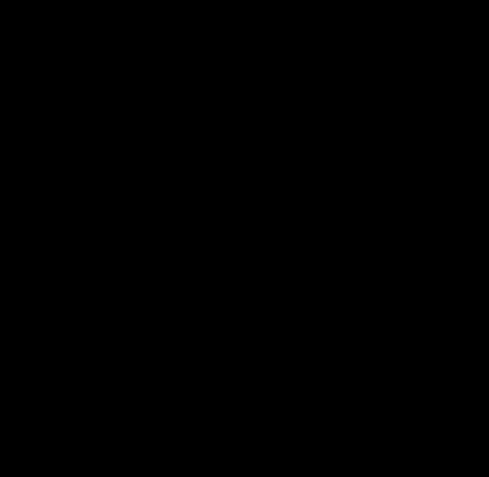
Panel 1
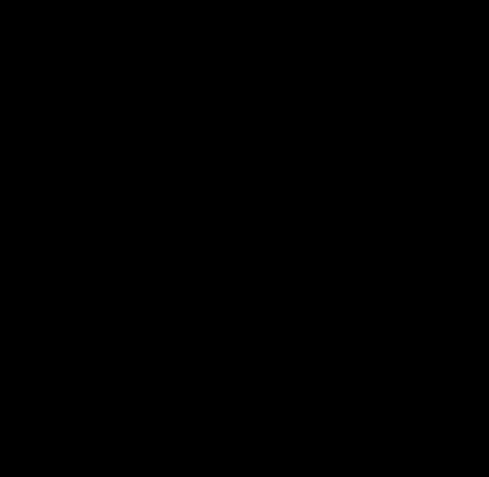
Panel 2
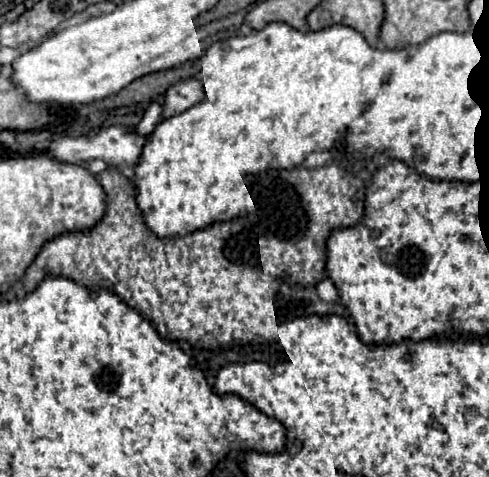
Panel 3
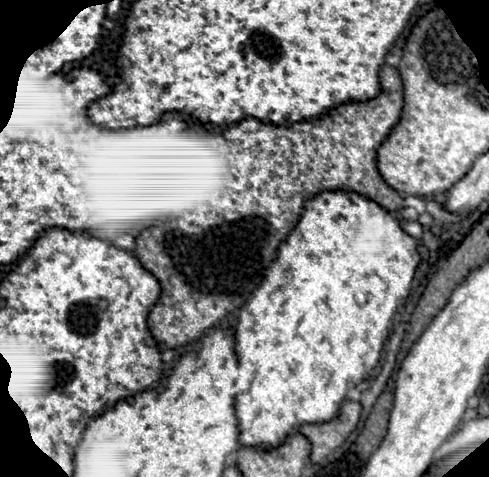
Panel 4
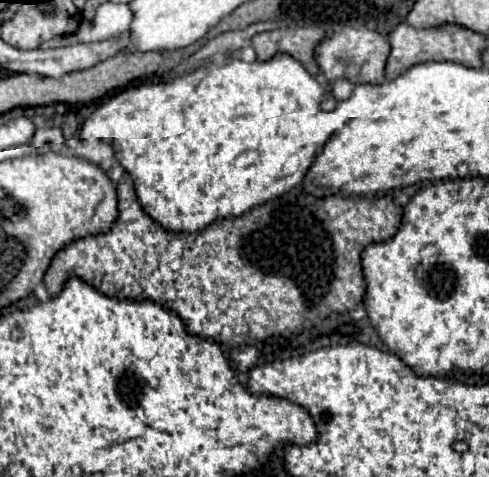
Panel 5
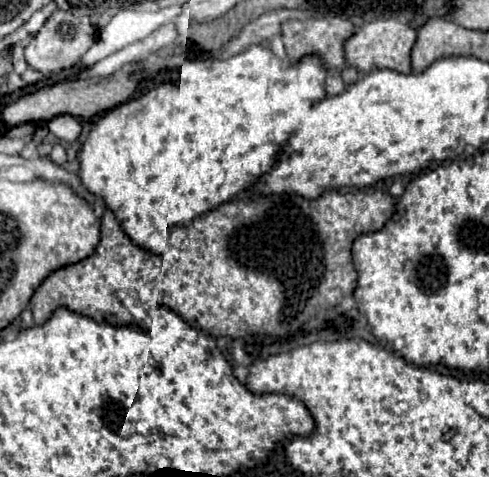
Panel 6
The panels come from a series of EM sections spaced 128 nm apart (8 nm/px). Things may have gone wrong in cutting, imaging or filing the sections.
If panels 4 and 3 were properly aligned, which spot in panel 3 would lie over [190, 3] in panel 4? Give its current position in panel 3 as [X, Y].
[144, 473]

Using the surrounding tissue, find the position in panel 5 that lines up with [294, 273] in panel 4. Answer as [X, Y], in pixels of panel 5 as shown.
[245, 179]

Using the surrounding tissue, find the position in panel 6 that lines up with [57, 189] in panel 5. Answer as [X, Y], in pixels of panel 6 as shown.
[37, 205]

